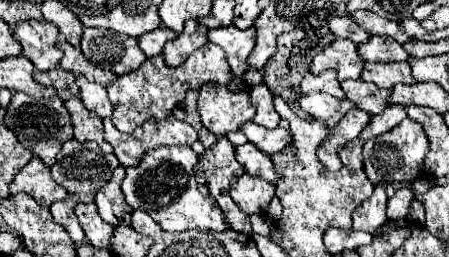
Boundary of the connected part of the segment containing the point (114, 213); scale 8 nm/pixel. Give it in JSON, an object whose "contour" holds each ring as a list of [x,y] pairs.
{"contour":[[[119,166],[115,172],[113,172],[113,176],[111,176],[111,180],[103,186],[103,190],[99,190],[97,192],[97,196],[95,196],[95,204],[97,204],[97,208],[99,208],[99,216],[105,220],[105,222],[109,222],[109,224],[113,224],[113,226],[121,226],[121,224],[125,224],[125,226],[131,226],[131,206],[125,202],[125,196],[123,196],[123,192],[121,192],[121,182],[123,182],[123,178],[125,178],[125,170]]]}

